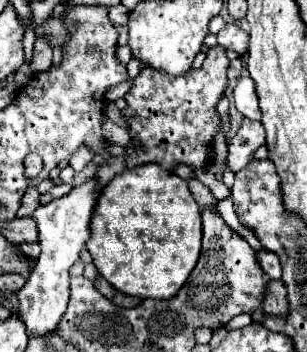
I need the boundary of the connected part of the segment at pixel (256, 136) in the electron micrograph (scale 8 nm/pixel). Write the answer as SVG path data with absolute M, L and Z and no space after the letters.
M245 118L241 128L229 142L229 158L227 158L229 168L233 172L239 172L243 166L249 164L249 160L253 160L255 150L263 144L265 144L265 130L261 122L253 122Z

